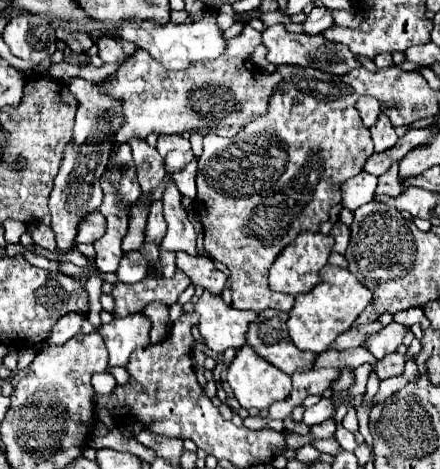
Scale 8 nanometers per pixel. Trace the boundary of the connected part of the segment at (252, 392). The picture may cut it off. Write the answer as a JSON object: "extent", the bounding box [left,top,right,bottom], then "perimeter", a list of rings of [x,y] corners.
{"extent":[227,345,291,411],"perimeter":[[[249,345],[237,351],[235,361],[227,371],[227,381],[235,393],[235,399],[245,409],[257,409],[257,411],[269,409],[269,405],[273,405],[275,401],[287,399],[291,393],[291,377],[279,371],[277,367],[273,367],[271,363],[267,363],[265,359],[261,359],[261,355],[257,355],[257,351],[253,351],[253,347]]]}

